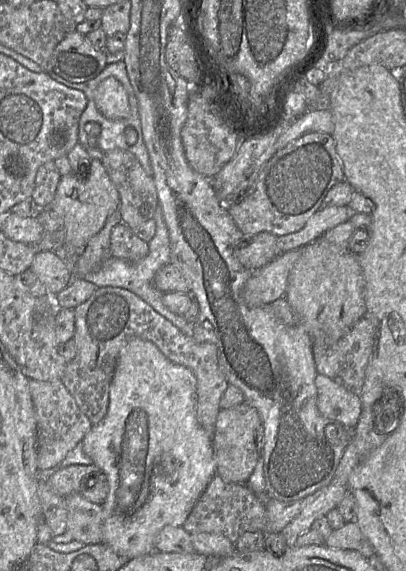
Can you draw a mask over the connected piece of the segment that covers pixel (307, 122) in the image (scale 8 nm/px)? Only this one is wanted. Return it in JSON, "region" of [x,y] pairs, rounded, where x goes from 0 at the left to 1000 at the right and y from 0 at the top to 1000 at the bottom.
{"region":[[[759,191],[717,214],[677,250],[677,264],[700,259],[714,249],[749,235],[796,231],[818,235],[823,215],[810,191]]]}

